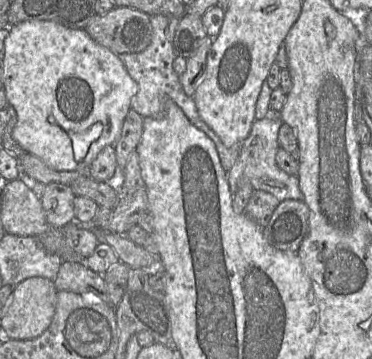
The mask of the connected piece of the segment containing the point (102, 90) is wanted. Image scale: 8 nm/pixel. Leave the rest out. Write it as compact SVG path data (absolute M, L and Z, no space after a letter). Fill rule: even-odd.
M30 20L9 26L9 34L4 41L2 64L3 88L7 102L17 114L17 123L13 128L12 137L27 153L40 158L48 167L57 171L86 171L104 147L115 146L121 135L125 117L131 109L131 100L138 92L138 84L127 72L119 55L98 44L85 29L70 29L46 20Z

